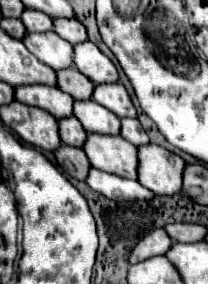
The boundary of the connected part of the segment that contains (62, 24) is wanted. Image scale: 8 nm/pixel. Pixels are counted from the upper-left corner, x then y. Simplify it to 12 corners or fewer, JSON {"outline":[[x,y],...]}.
{"outline":[[55,18],[53,30],[73,46],[87,40],[79,20]]}

